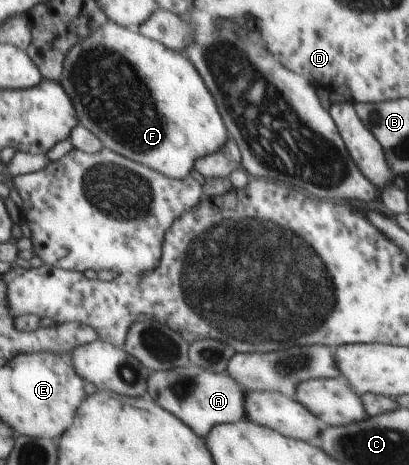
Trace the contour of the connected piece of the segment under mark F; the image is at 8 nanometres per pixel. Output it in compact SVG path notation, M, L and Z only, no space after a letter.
M109 20L69 49L58 83L75 105L79 124L93 133L104 148L147 165L168 179L184 179L193 171L198 158L220 150L227 143L225 127L213 97L207 93L201 77L188 59L140 32L129 31L125 26L109 23Z

